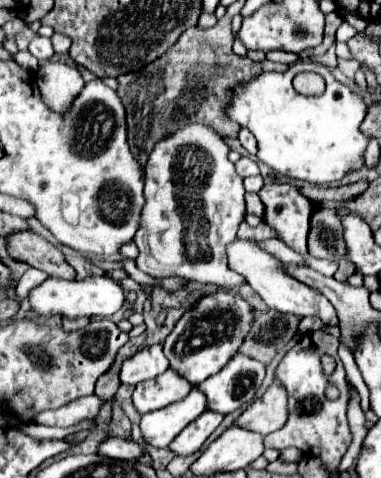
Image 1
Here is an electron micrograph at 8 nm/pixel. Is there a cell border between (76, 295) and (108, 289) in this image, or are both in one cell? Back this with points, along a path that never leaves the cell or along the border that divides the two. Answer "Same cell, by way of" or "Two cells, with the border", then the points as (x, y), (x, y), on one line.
Same cell, by way of (92, 289)

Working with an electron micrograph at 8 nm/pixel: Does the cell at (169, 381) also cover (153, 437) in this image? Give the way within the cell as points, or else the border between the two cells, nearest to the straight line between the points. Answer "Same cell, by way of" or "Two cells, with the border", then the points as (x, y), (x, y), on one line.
Two cells, with the border (141, 415), (154, 412), (154, 410), (161, 410), (166, 408), (166, 406), (171, 406), (174, 402), (183, 400), (192, 391), (193, 387)

